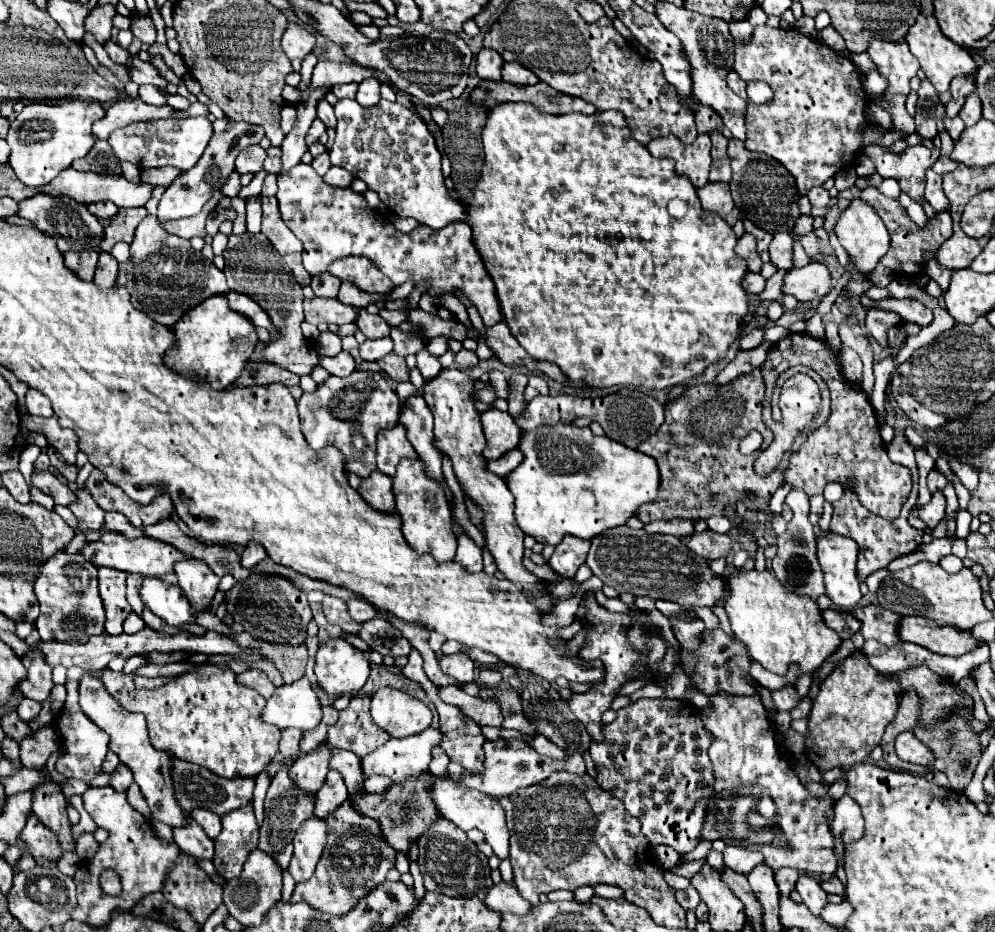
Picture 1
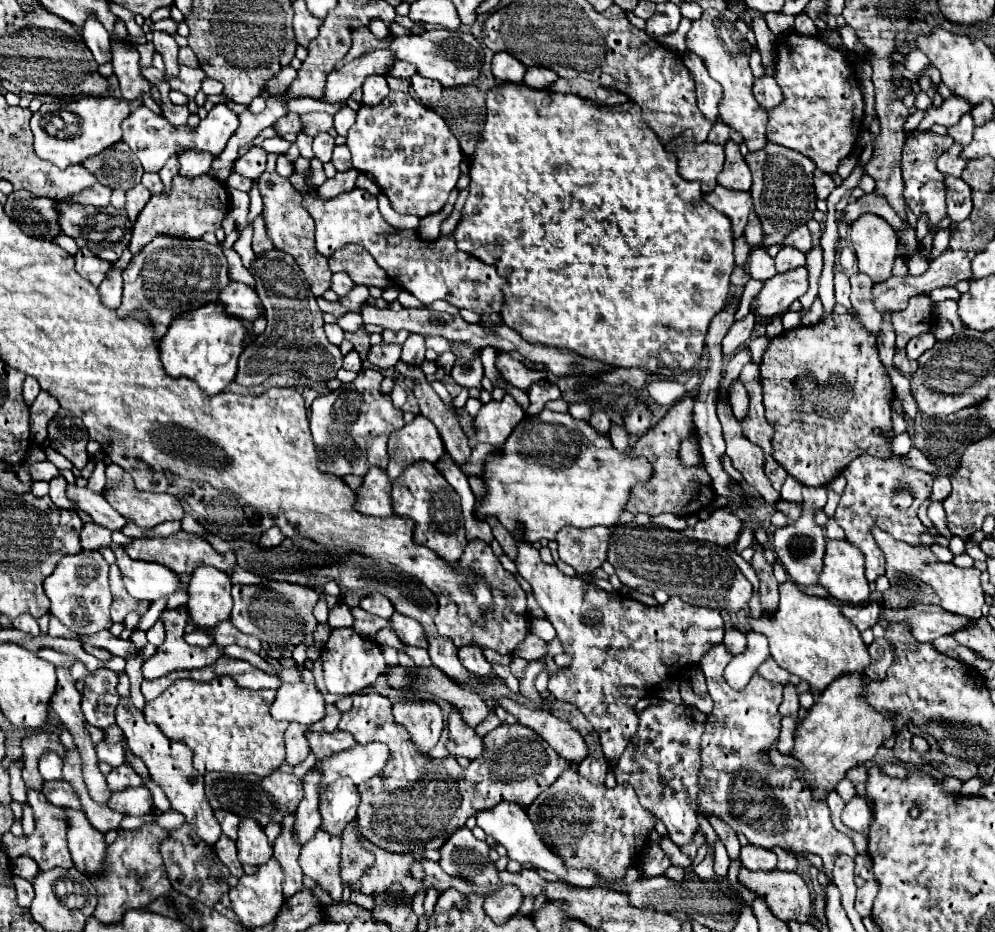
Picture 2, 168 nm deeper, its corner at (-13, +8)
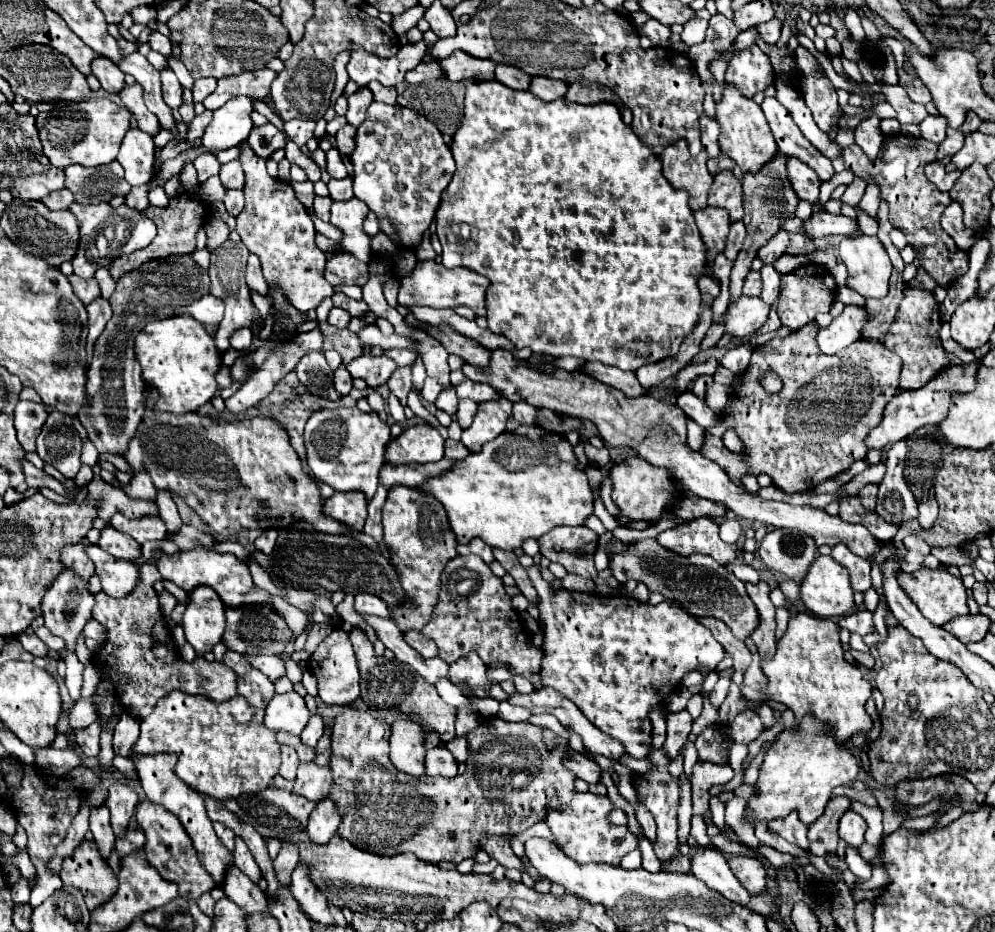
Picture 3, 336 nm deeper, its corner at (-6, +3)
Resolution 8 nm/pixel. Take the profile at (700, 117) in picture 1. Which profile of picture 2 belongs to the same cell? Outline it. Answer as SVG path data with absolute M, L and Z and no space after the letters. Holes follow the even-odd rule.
M716 122L716 124L712 126L708 140L714 142L714 144L720 144L720 146L724 146L728 140L732 140L732 142L736 142L736 144L742 144L742 136L740 136L738 132L734 132L732 128L728 128L726 124L722 124L722 122Z

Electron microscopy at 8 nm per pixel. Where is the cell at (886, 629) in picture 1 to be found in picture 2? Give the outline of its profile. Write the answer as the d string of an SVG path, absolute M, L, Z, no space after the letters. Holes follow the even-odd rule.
M920 604L920 610L918 608L904 608L904 610L882 608L880 620L884 624L892 624L892 622L910 624L910 632L918 642L932 642L938 636L952 634L958 628L968 628L968 624L972 624L972 620L966 616L950 614L940 606L926 606L926 604Z

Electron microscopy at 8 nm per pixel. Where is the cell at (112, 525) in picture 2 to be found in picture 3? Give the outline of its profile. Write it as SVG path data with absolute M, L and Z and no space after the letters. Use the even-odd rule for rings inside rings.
M111 525L101 529L99 545L107 553L111 553L113 557L121 557L121 559L127 559L127 561L133 561L135 557L141 555L141 545L137 541L133 541L133 537L113 529Z

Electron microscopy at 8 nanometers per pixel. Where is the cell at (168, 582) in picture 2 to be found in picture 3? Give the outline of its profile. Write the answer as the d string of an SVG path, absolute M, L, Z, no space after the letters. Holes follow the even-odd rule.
M91 545L87 549L87 553L89 553L89 559L93 559L93 563L95 563L95 571L99 573L103 591L107 595L121 599L135 591L135 587L141 581L137 565L133 565L125 559L113 559L99 545Z

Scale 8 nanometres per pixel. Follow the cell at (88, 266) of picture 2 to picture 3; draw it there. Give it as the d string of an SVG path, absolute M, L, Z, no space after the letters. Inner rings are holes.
M75 273L69 275L69 283L73 285L73 291L77 293L77 297L87 305L91 303L93 299L97 299L101 293L99 293L99 283L95 279L81 279L77 277Z

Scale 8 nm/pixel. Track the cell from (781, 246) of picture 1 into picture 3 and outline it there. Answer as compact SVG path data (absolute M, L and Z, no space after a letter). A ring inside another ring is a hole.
M765 265L761 269L761 275L763 275L763 301L769 301L769 305L775 303L775 299L779 297L779 291L781 291L781 277L783 273L779 273L773 265Z

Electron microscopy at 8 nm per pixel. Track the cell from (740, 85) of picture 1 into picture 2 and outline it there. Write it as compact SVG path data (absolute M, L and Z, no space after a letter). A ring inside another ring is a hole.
M762 76L754 82L754 96L760 102L760 106L766 110L776 108L780 104L780 100L784 100L782 90L772 76Z

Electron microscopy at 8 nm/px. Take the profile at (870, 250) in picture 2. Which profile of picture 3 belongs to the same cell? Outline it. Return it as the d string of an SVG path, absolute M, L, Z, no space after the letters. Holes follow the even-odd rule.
M847 237L839 243L839 255L849 271L849 287L869 297L885 297L891 277L891 259L879 237Z

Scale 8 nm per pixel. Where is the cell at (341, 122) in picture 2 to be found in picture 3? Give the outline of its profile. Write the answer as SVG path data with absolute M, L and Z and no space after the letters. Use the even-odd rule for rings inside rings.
M343 125L339 131L337 131L337 135L335 135L335 143L337 143L337 151L341 153L341 155L349 155L351 151L353 151L353 133L355 133L355 129L357 127L353 127L353 125Z

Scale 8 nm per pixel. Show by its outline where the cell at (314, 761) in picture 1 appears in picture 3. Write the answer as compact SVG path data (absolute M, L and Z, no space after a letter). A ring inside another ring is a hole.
M283 843L281 845L281 851L275 859L275 871L277 871L277 879L283 883L283 885L289 885L291 883L291 873L295 869L295 865L299 863L299 845L293 845L293 843Z

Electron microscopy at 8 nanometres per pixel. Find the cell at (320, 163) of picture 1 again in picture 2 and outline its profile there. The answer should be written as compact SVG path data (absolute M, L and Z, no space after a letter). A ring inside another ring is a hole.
M336 146L334 148L334 156L332 156L332 164L336 166L338 172L346 172L352 170L352 160L350 160L350 152L346 146Z

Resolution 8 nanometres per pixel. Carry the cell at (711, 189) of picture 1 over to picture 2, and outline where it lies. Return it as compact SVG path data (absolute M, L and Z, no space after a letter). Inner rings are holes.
M716 186L710 194L704 196L704 200L724 216L728 216L734 232L734 240L742 236L742 230L746 226L748 214L752 210L752 198L748 192L736 192L722 186Z

